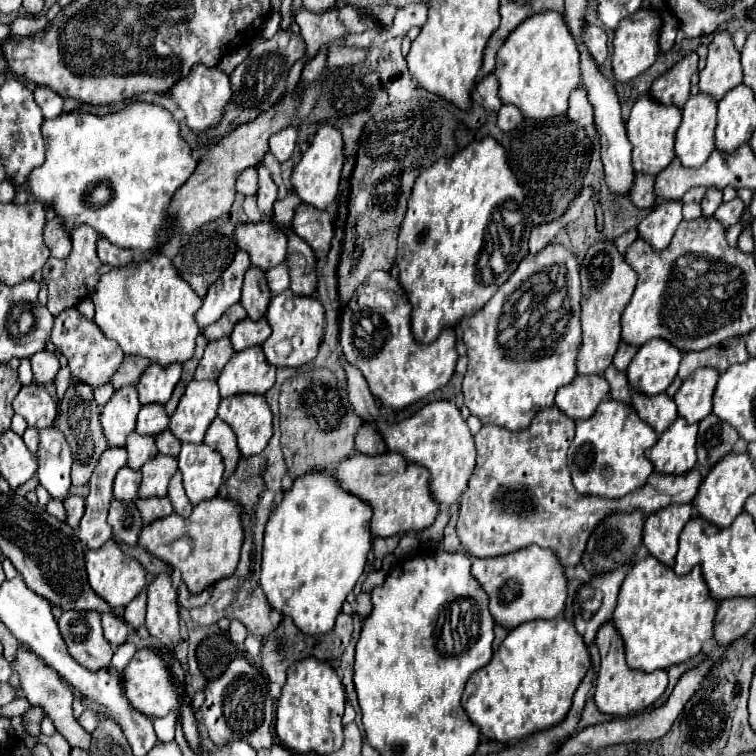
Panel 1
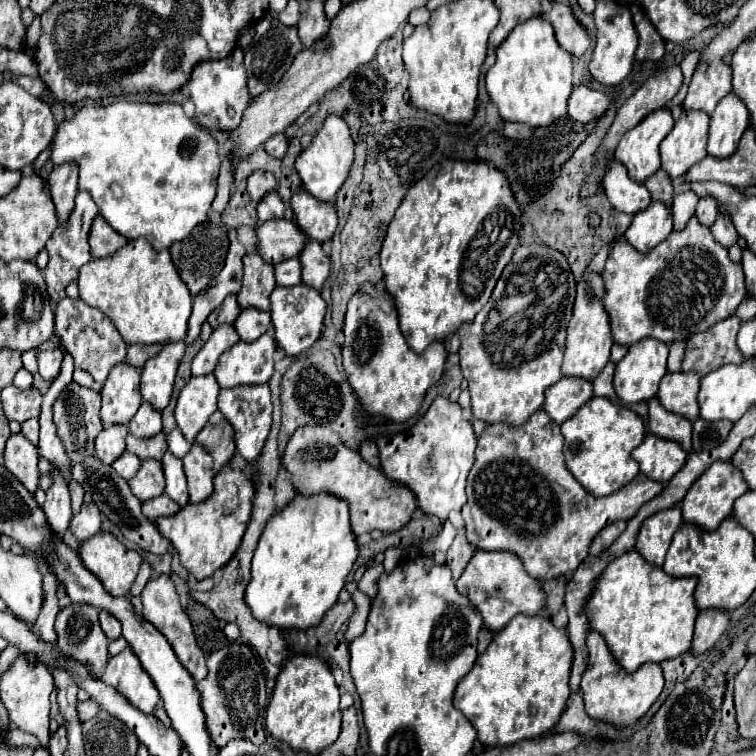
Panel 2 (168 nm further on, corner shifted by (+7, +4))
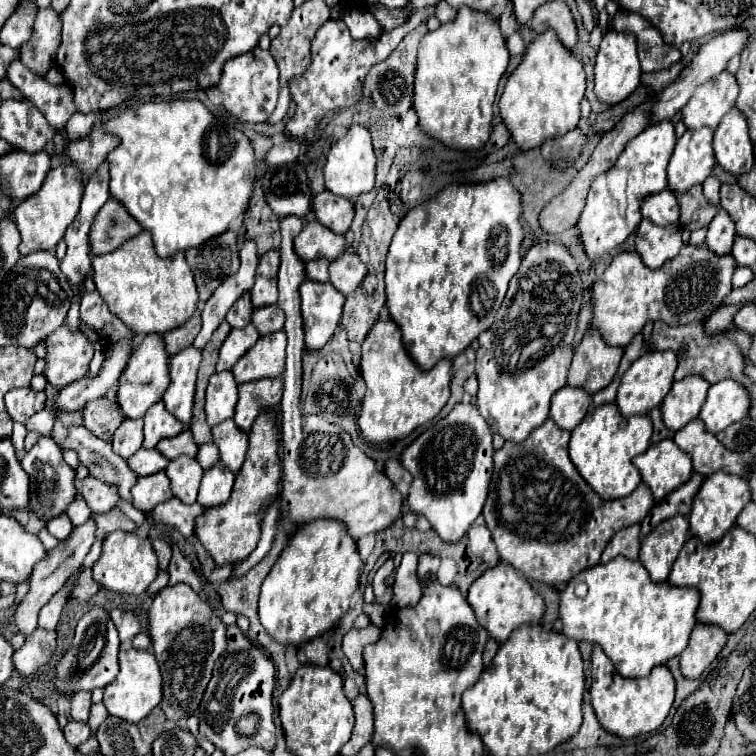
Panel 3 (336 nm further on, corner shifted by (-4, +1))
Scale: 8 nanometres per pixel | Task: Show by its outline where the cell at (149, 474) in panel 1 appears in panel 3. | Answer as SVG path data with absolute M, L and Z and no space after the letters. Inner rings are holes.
M164 471L140 477L138 483L132 487L132 505L140 511L152 511L156 505L172 499L170 479Z

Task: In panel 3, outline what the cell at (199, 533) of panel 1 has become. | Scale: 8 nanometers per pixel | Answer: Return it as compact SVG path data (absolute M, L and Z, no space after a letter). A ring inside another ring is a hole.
M262 413L256 419L256 425L248 435L248 451L242 469L236 473L236 481L232 487L232 495L226 503L206 509L194 527L194 535L204 545L204 549L212 555L214 563L220 567L224 563L240 563L244 561L258 543L260 537L260 517L264 507L272 501L272 497L280 489L280 465L278 465L278 431L276 421L272 421L272 413Z

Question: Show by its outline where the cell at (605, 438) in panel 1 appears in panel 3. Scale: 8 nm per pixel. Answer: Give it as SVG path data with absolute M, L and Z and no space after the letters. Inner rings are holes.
M604 403L588 411L582 423L572 431L570 459L602 499L620 499L642 483L640 471L632 465L632 459L650 447L650 437L652 421L648 415L622 417L614 403Z

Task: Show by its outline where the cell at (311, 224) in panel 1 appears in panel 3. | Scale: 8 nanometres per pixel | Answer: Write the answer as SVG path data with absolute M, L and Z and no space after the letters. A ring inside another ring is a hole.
M322 191L312 197L312 211L316 219L334 233L344 235L354 219L354 207L348 199Z

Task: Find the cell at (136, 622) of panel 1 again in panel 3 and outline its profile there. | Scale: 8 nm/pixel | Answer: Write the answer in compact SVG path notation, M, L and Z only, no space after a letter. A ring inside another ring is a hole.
M154 541L154 551L156 551L156 557L158 557L158 565L160 565L160 571L166 571L168 569L168 561L170 561L170 547L166 541Z

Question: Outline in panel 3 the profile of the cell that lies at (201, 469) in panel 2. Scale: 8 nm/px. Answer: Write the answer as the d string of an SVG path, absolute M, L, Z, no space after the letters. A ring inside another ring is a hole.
M212 465L210 469L204 471L200 493L198 493L198 503L204 507L214 507L224 501L228 501L230 491L232 491L234 475L226 465Z

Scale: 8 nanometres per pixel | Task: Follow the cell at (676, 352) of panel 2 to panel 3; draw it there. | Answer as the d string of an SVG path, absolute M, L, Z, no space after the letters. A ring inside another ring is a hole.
M724 305L716 310L707 320L705 324L706 332L712 336L718 330L726 329L733 322L734 315L742 307L742 305Z

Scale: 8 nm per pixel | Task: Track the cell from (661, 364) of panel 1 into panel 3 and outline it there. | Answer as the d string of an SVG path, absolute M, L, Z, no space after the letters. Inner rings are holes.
M646 351L644 355L640 355L622 377L616 397L616 405L620 413L624 413L624 417L632 417L640 413L646 415L652 407L658 407L674 383L674 371L676 371L674 351Z

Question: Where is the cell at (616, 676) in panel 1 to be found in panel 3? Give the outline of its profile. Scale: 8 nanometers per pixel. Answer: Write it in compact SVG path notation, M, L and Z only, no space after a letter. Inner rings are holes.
M594 645L590 669L590 695L594 713L600 717L600 725L604 725L604 729L618 737L630 739L642 733L656 731L664 723L674 703L674 677L666 665L660 665L652 669L652 673L644 679L626 679L614 669L612 661L604 655L602 647Z

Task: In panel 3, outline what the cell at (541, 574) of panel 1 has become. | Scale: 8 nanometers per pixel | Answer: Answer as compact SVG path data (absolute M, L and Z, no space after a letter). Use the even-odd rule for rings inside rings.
M500 561L496 567L486 569L468 591L468 603L474 609L480 625L490 633L492 639L504 643L510 633L526 623L538 623L546 611L546 603L542 595L508 563Z

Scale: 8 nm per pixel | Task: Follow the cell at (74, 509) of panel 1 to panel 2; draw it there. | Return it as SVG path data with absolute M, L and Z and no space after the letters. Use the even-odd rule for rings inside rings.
M69 482L69 490L71 490L71 500L73 500L73 514L77 514L83 506L83 496L85 496L85 490L81 488L79 482Z

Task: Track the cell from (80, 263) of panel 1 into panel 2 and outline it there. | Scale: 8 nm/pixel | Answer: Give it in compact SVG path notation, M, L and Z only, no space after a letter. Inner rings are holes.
M79 190L77 198L75 198L73 214L69 214L69 220L65 224L57 226L57 230L49 238L49 242L47 242L49 264L45 266L43 274L45 274L47 290L49 290L49 296L51 296L53 302L59 302L59 300L65 298L65 286L71 280L77 280L79 268L91 260L91 254L89 254L89 230L91 230L91 224L93 224L97 214L99 214L99 210L97 210L97 204L93 202L93 198L89 198L89 194L85 194L85 190Z

